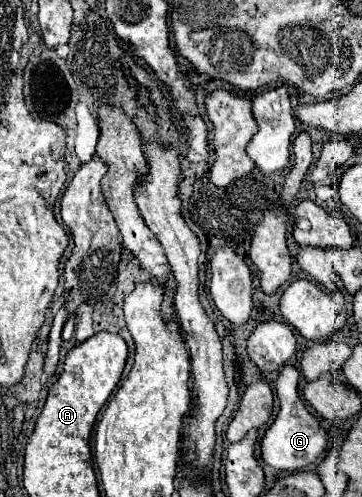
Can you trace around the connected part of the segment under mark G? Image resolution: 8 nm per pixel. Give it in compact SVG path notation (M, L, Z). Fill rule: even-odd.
M285 365L277 377L277 397L279 397L279 415L273 425L267 429L265 437L261 439L261 457L267 465L275 467L277 471L303 471L307 465L315 463L327 445L327 433L319 425L319 421L307 411L303 401L299 399L299 373L295 367Z

